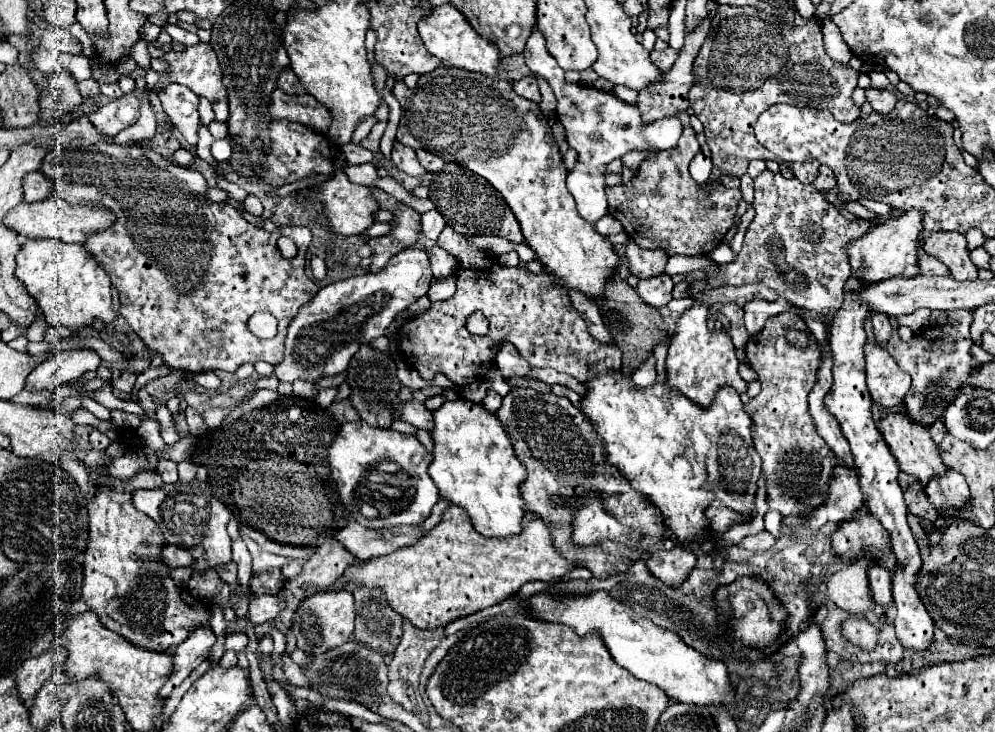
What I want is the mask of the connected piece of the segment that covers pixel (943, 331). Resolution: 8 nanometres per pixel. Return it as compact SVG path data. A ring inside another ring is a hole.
M970 309L948 311L948 321L944 325L924 327L920 333L914 335L914 339L910 339L910 343L902 341L898 331L894 329L886 349L894 357L898 367L912 377L912 387L904 397L904 407L906 407L906 415L914 423L920 423L922 427L930 427L936 421L940 421L942 413L946 411L946 405L954 401L956 393L968 383L970 373L976 369L976 363L970 353L972 347L970 323L972 323Z

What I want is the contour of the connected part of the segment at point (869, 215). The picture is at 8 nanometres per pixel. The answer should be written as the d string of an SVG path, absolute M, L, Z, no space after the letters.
M844 203L844 207L846 207L852 215L856 215L856 217L860 217L860 219L866 219L866 221L870 221L872 225L878 225L876 213L868 211L864 205L860 205L860 203Z

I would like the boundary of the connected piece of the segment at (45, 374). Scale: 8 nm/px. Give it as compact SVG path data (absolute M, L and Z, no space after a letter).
M64 351L44 363L40 363L28 377L28 391L54 391L60 385L78 379L86 371L96 371L100 357L94 351Z

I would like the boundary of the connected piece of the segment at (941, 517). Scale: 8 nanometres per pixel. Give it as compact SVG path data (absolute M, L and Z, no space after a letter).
M948 471L948 477L940 477L938 481L932 479L926 487L926 495L938 511L938 519L934 521L938 529L946 527L950 519L960 519L960 511L970 501L970 489L956 471Z

